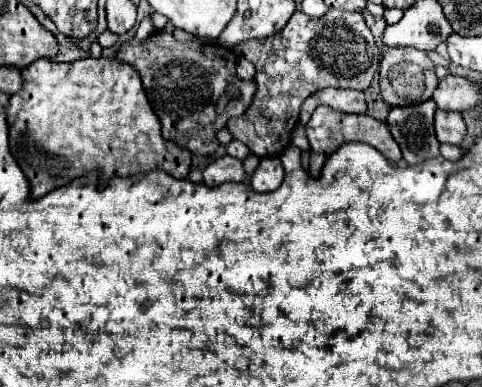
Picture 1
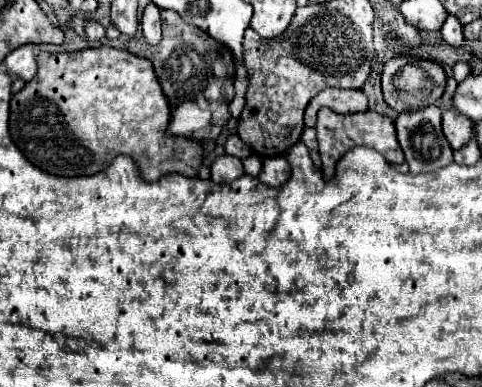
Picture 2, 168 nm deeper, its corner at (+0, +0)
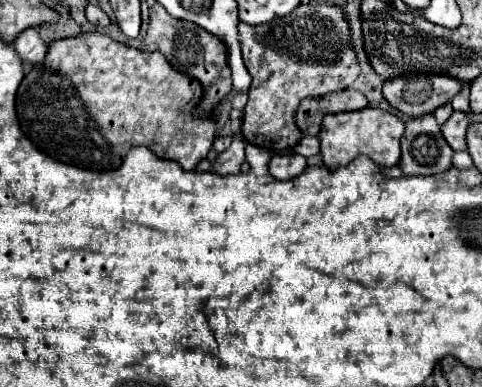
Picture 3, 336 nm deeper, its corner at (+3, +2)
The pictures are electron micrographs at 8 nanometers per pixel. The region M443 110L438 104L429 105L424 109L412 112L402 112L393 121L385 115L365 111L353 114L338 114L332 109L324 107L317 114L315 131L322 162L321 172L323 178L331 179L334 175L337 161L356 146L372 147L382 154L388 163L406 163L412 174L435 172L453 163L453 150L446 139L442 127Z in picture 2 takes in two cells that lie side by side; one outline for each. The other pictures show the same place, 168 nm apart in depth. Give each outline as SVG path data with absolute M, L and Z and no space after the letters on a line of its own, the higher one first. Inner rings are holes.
M433 104L418 111L399 113L393 121L398 144L412 174L435 172L453 163L453 150L441 127L442 113L438 104Z
M324 107L320 109L317 114L315 131L322 162L321 172L325 179L332 178L337 161L339 161L341 156L344 156L344 153L347 153L349 149L356 146L372 147L372 149L382 154L388 163L393 163L395 166L405 161L402 149L398 144L394 122L385 115L370 112L369 110L343 115Z

